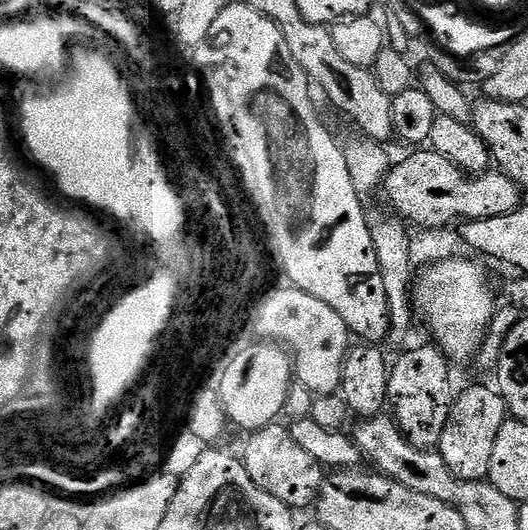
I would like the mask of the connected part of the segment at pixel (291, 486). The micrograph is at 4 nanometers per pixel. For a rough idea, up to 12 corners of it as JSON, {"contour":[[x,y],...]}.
{"contour":[[280,422],[252,432],[251,481],[291,509],[312,508],[323,468]]}

